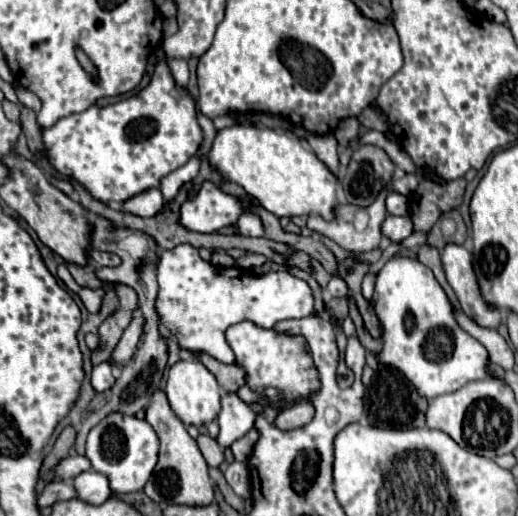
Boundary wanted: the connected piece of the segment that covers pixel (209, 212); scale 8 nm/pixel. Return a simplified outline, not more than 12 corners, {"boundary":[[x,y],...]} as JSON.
{"boundary":[[207,180],[181,204],[179,224],[219,232],[259,206]]}

